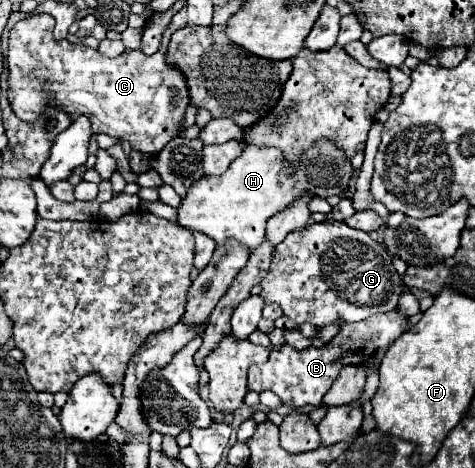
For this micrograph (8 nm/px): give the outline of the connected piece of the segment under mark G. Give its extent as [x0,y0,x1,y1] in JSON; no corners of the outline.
[261,220,401,326]

